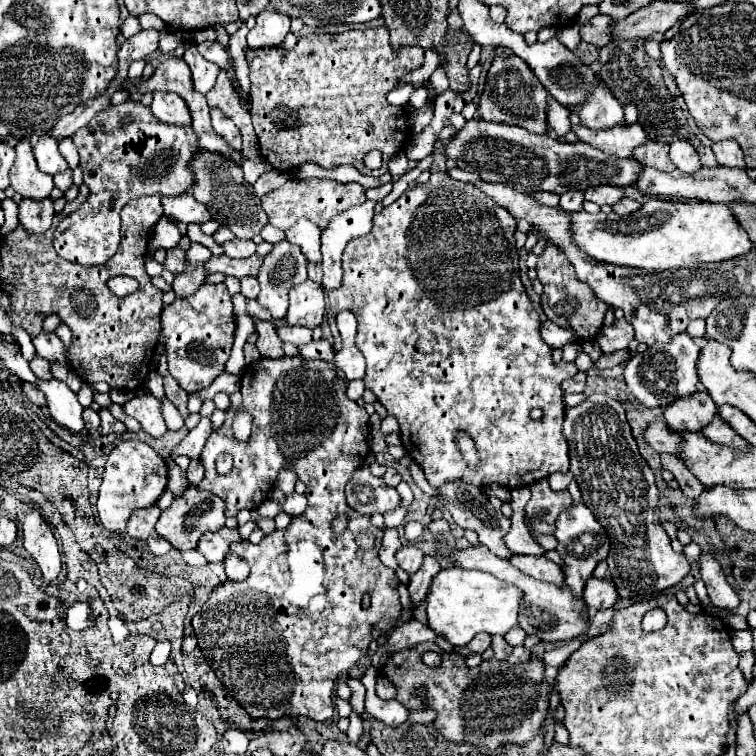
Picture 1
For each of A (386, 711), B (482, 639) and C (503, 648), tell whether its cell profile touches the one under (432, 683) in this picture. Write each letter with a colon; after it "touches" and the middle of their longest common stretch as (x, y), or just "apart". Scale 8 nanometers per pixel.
A: touches (402, 704)
B: touches (460, 653)
C: touches (499, 659)

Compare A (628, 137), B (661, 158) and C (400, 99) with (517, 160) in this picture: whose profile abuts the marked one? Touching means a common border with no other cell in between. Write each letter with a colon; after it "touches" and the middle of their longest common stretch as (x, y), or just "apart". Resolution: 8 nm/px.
A: touches (602, 151)
B: touches (637, 161)
C: apart

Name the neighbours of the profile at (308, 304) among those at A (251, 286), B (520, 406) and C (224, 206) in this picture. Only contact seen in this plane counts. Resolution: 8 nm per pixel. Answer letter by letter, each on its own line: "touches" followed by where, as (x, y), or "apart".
A: apart
B: touches (325, 310)
C: apart

